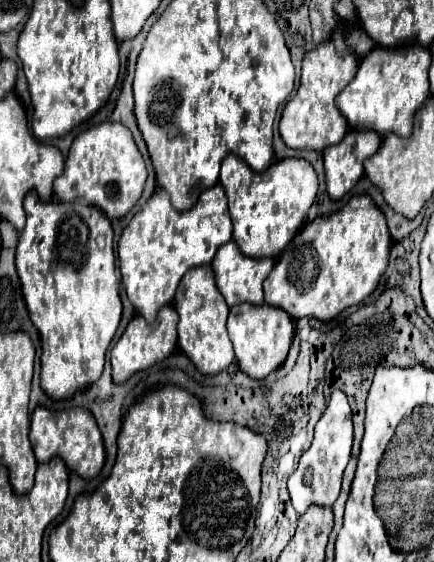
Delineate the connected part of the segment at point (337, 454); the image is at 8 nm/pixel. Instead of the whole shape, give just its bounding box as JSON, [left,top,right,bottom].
[287,390,353,516]

